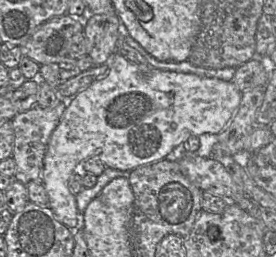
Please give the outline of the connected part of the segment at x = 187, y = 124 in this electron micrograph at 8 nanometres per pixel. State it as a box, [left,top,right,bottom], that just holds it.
[42,51,242,231]

